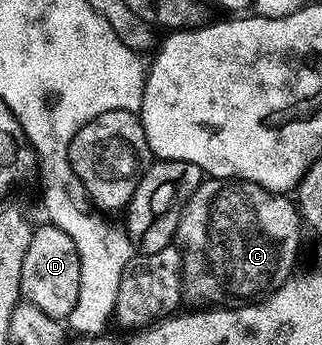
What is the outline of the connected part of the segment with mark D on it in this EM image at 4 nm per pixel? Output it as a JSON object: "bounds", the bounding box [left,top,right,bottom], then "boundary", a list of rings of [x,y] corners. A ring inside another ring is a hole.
{"bounds":[21,223,79,321],"boundary":[[[51,223],[42,224],[42,228],[34,227],[31,242],[23,254],[21,294],[28,303],[43,310],[43,314],[64,321],[71,314],[71,310],[75,310],[75,302],[79,302],[79,250],[66,232],[59,230]]]}

